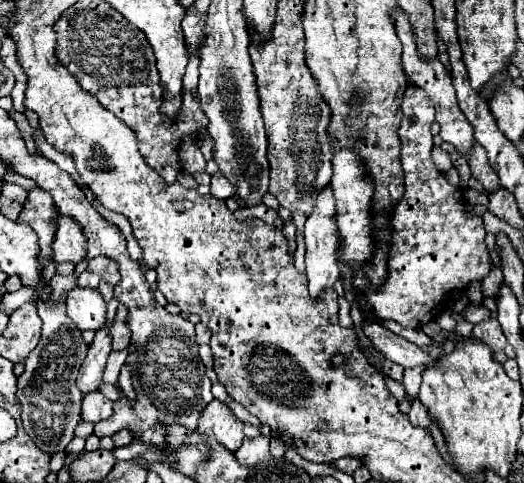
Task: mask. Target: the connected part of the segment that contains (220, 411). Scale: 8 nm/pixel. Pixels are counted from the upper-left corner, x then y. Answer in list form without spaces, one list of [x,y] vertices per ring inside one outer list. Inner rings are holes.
[[[213,400],[199,418],[197,432],[207,434],[207,430],[211,430],[217,442],[231,452],[235,452],[243,442],[243,422],[221,400]]]

